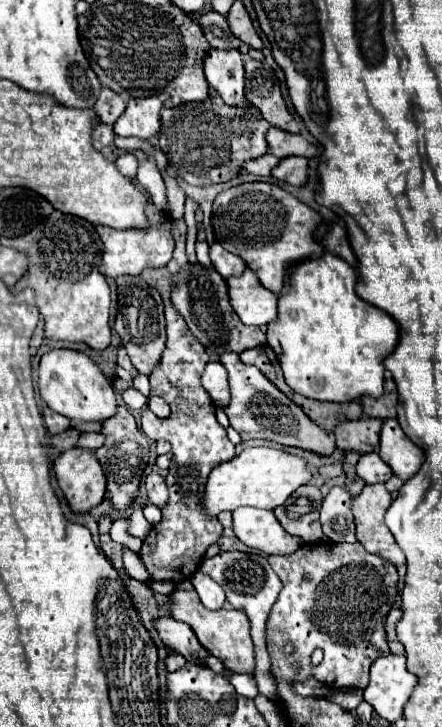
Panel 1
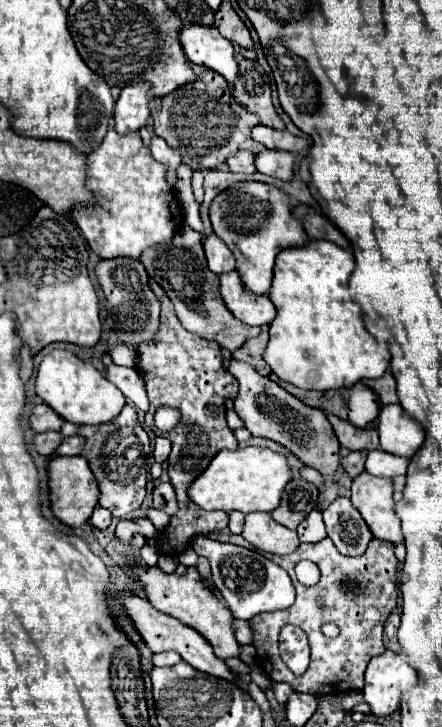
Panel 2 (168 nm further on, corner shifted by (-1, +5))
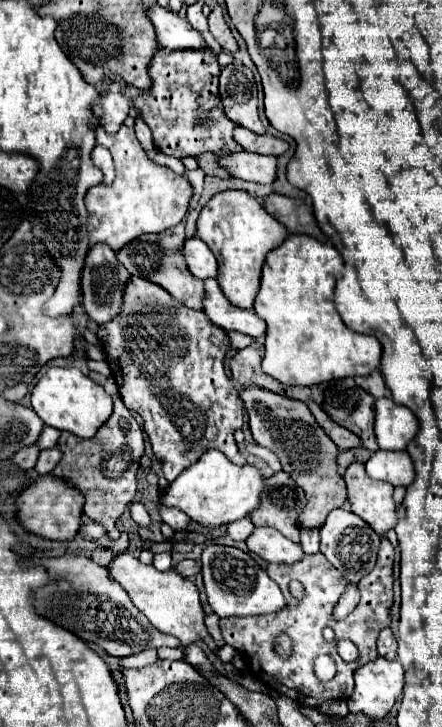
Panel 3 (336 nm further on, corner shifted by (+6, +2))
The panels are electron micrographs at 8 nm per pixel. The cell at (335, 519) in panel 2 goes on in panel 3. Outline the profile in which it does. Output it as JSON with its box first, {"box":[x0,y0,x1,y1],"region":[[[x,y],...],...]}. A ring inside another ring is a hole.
{"box":[319,509,381,583],"region":[[[333,509],[319,531],[321,537],[321,553],[327,561],[341,573],[349,583],[359,583],[377,563],[377,549],[381,537],[355,513],[347,509]]]}

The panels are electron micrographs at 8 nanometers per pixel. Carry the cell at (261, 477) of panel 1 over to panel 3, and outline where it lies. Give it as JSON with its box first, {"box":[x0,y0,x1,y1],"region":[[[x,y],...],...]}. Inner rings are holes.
{"box":[159,449,263,529],"region":[[[209,449],[197,459],[197,463],[189,465],[159,497],[159,505],[175,507],[187,513],[195,523],[217,529],[221,525],[233,523],[237,519],[243,519],[253,511],[259,503],[259,493],[263,491],[263,477],[259,471],[251,465],[237,467],[231,463],[221,451]]]}

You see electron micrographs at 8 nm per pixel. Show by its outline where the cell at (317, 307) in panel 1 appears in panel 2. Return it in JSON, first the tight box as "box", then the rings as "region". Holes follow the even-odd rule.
{"box":[264,240,390,390],"region":[[[312,240],[302,248],[286,248],[276,258],[274,282],[270,288],[270,300],[278,310],[278,316],[270,324],[270,344],[264,352],[264,360],[286,382],[304,390],[340,390],[350,388],[364,378],[382,378],[390,352],[380,346],[364,326],[364,316],[348,294],[348,278],[354,272],[354,256],[328,240]]]}

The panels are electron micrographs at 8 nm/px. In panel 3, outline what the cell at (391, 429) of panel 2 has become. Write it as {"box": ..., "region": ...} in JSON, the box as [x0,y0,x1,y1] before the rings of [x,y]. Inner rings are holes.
{"box":[375,399,417,451],"region":[[[393,399],[375,401],[375,435],[381,449],[401,451],[417,435],[415,415]]]}

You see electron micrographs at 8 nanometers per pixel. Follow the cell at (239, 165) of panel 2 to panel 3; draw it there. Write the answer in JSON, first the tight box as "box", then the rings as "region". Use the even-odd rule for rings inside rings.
{"box":[195,153,229,179],"region":[[[203,153],[203,155],[195,157],[195,159],[197,159],[199,169],[203,169],[203,171],[205,171],[205,175],[213,175],[213,177],[221,177],[221,179],[229,177],[229,173],[227,173],[223,167],[219,167],[217,157],[215,157],[213,153]]]}

